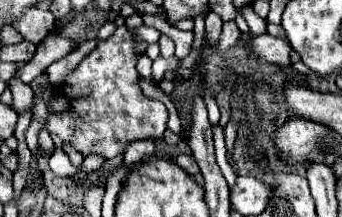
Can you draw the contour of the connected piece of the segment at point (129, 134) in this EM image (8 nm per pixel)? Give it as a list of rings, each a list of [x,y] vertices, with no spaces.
[[[126,24],[118,27],[66,76],[60,86],[60,92],[66,98],[66,110],[48,114],[42,130],[58,136],[62,144],[74,146],[84,158],[90,154],[102,158],[122,156],[126,146],[136,140],[162,138],[168,122],[168,108],[160,100],[144,96],[136,70],[136,62],[142,56],[142,52],[136,50],[138,42],[158,44],[160,36],[162,34],[150,26],[140,26],[136,32],[130,32]]]

